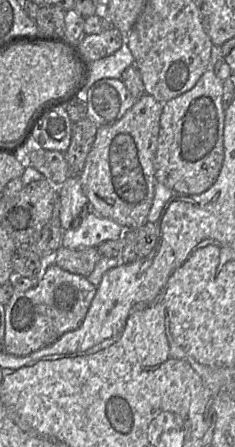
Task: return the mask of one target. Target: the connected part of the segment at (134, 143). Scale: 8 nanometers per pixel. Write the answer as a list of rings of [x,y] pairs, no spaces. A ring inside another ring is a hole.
[[[144,94],[116,123],[99,126],[86,157],[80,184],[91,209],[124,229],[141,227],[147,221],[155,191],[154,159],[163,103]]]

